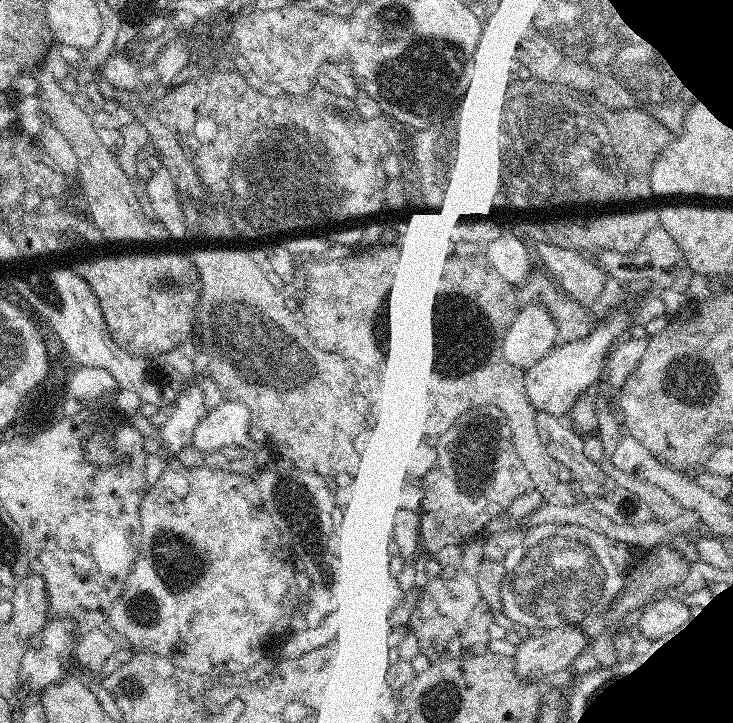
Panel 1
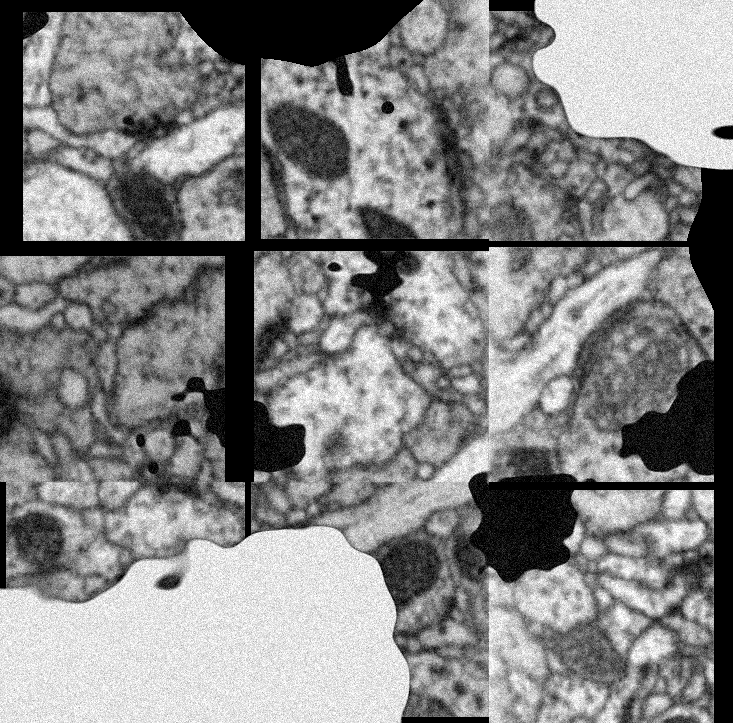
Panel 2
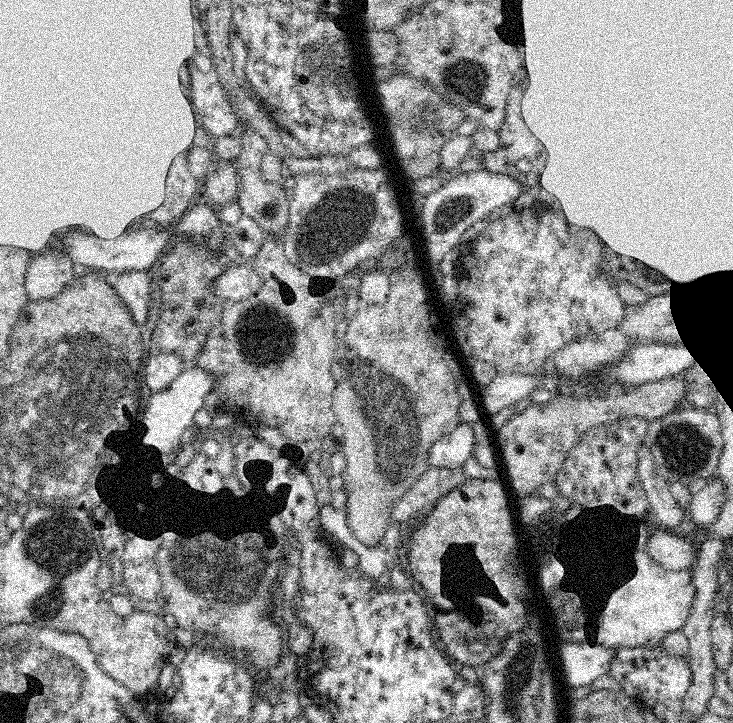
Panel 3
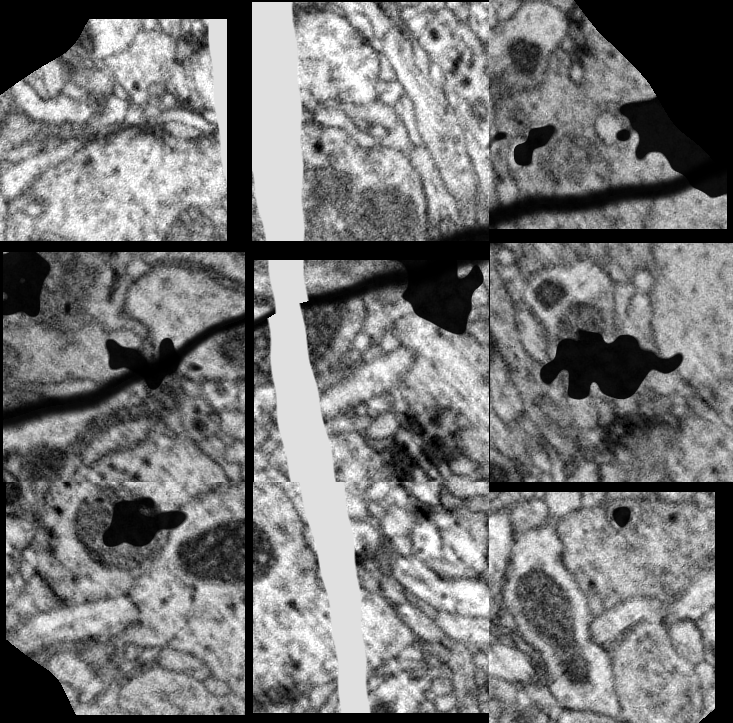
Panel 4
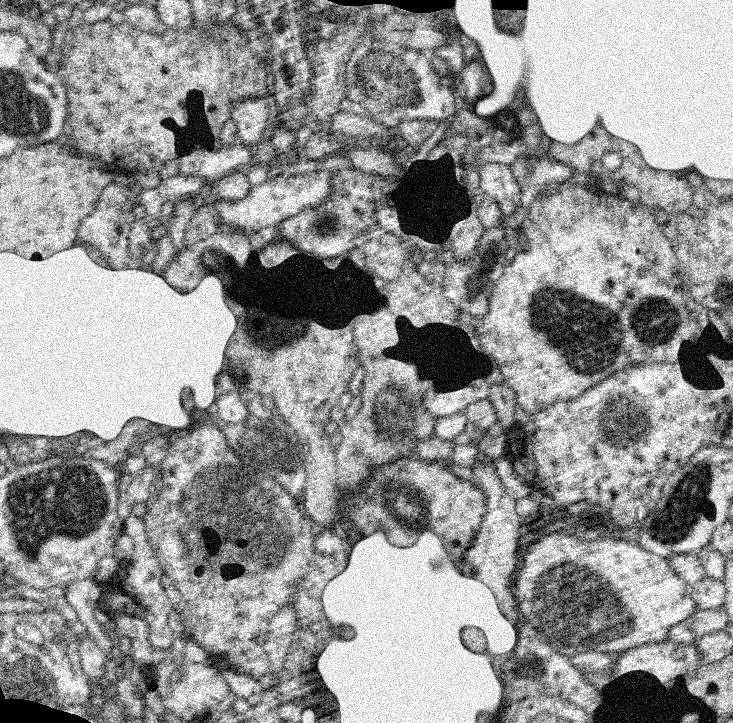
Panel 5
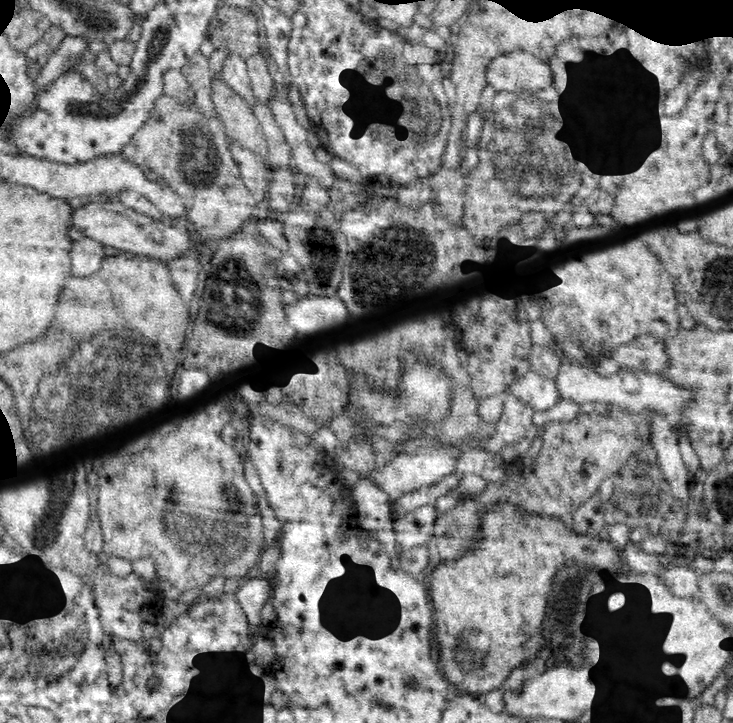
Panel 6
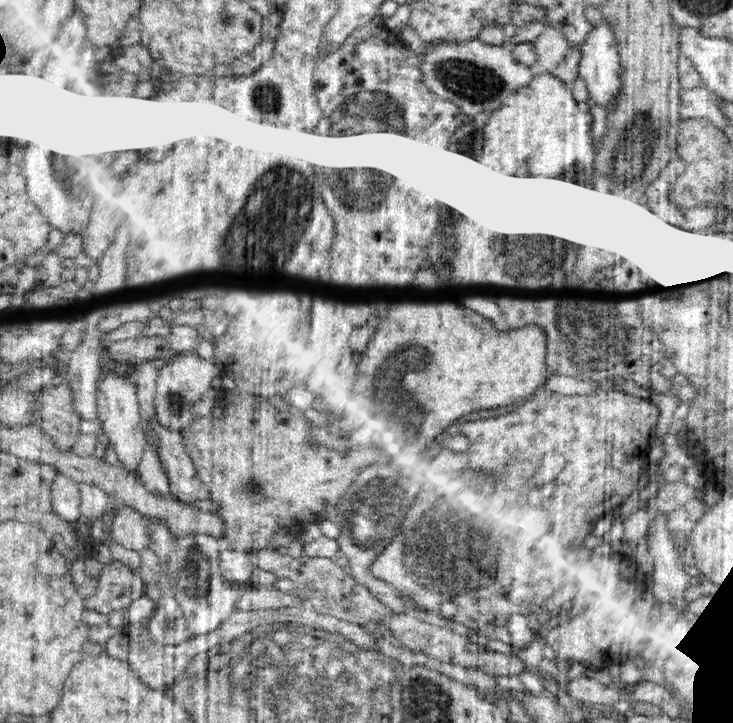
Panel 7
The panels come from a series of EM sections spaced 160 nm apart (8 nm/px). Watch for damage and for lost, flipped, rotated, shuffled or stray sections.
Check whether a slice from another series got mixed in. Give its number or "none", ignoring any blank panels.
none

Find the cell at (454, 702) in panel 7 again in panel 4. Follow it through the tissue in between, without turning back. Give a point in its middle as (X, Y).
(518, 50)

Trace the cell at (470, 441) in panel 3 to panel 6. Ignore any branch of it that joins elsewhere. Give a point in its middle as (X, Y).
(424, 467)

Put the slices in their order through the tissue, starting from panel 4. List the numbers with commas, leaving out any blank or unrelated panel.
4, 7, 5, 1, 3, 6, 2

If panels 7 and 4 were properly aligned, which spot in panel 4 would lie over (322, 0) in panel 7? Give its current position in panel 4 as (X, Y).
(65, 657)

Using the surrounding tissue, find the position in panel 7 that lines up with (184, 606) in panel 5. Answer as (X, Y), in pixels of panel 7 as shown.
(536, 602)

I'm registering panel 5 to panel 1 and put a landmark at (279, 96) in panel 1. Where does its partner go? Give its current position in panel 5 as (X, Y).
(166, 574)

